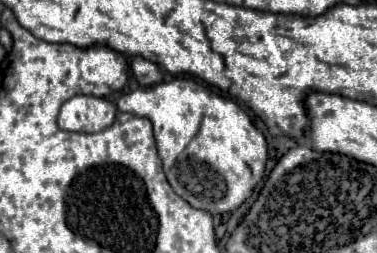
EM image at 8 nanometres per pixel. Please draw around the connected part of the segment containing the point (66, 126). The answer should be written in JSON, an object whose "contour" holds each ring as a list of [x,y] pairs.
{"contour":[[[73,96],[61,106],[59,128],[67,132],[101,132],[117,118],[113,102],[97,96]]]}

